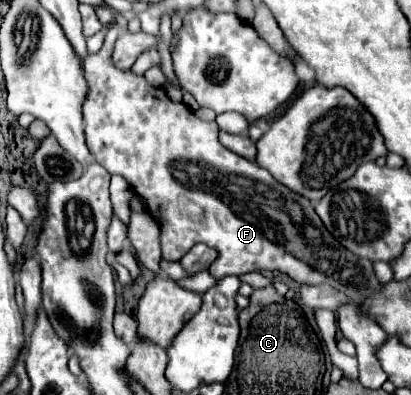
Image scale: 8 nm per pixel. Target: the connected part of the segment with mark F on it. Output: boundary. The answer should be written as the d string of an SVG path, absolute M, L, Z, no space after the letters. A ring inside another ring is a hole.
M107 33L107 37L105 37L105 45L101 47L101 51L95 53L95 55L87 55L87 59L83 61L85 77L87 77L87 83L89 83L89 97L87 97L85 105L83 105L87 147L93 151L95 161L97 161L99 165L103 165L109 173L123 175L123 177L127 179L127 183L133 187L133 191L135 191L139 197L143 197L143 201L147 203L147 211L153 215L153 219L157 219L159 229L161 229L161 253L163 253L163 259L167 259L167 261L179 261L193 245L205 243L205 245L209 245L211 249L217 251L217 259L215 259L215 261L211 263L211 267L209 267L209 273L211 273L215 279L223 279L223 277L227 277L229 273L239 273L239 275L243 275L243 273L249 273L249 271L261 271L261 269L275 271L275 269L277 269L279 273L287 273L291 279L295 279L295 281L299 281L299 283L303 283L303 285L321 285L321 283L329 283L329 285L335 287L335 289L343 289L343 293L351 293L351 297L357 297L357 295L359 295L359 297L367 297L367 293L373 293L375 289L379 289L381 283L377 281L377 277L375 277L375 273L373 273L371 261L367 261L367 259L363 259L363 257L357 257L357 255L351 255L351 251L343 249L343 245L323 227L323 221L317 217L317 213L315 213L315 209L311 207L309 199L305 199L305 197L293 193L291 189L287 189L285 185L281 185L279 181L275 181L273 175L271 175L269 171L265 171L263 167L259 167L255 161L247 161L247 159L239 157L237 153L225 149L225 147L219 143L219 139L217 139L219 127L217 127L215 121L211 121L211 123L209 123L209 121L201 121L201 119L195 117L195 115L191 113L191 109L187 109L183 103L173 103L173 101L167 97L167 93L165 93L163 87L151 87L151 85L145 81L145 77L139 77L139 75L133 75L131 71L123 71L123 69L115 67L113 61L111 61L111 49L113 49L113 45L107 45L107 39L111 39L109 33ZM357 275L361 275L361 277L365 279L365 285L357 285L357 283L353 281L353 277L357 277Z

